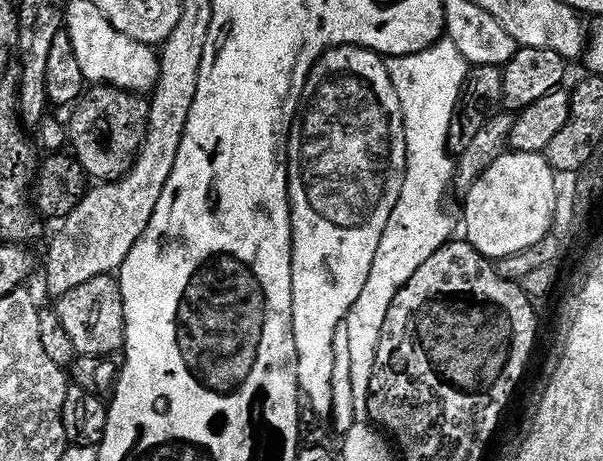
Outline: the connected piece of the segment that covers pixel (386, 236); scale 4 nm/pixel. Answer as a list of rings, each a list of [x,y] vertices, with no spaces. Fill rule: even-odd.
[[[447,37],[425,51],[389,58],[387,65],[394,93],[398,93],[402,105],[408,164],[402,193],[390,213],[386,233],[382,233],[382,245],[378,245],[370,277],[366,277],[366,285],[346,320],[350,333],[350,386],[354,389],[354,413],[360,421],[368,419],[368,394],[374,377],[374,361],[378,357],[378,341],[394,297],[398,297],[410,277],[453,238],[452,219],[444,208],[448,187],[450,191],[454,183],[454,159],[448,154],[448,134],[460,90],[470,70],[469,63]]]

